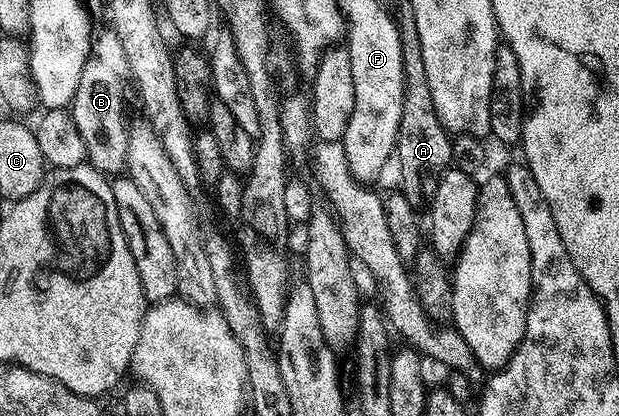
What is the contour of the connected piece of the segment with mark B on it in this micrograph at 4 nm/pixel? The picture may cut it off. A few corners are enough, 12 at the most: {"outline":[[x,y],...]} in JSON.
{"outline":[[98,43],[69,113],[86,161],[115,176],[127,162],[125,52]]}

